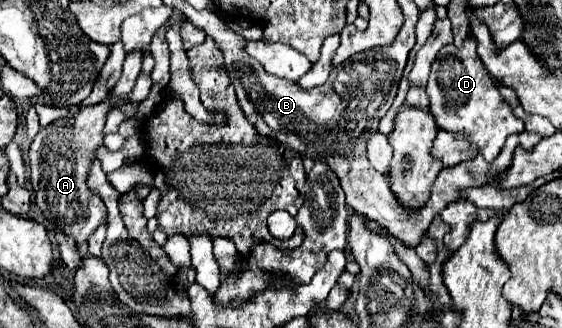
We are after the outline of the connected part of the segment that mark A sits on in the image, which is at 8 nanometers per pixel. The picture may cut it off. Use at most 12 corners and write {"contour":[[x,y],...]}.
{"contour":[[115,101],[40,129],[36,205],[80,249],[106,223],[86,173]]}

